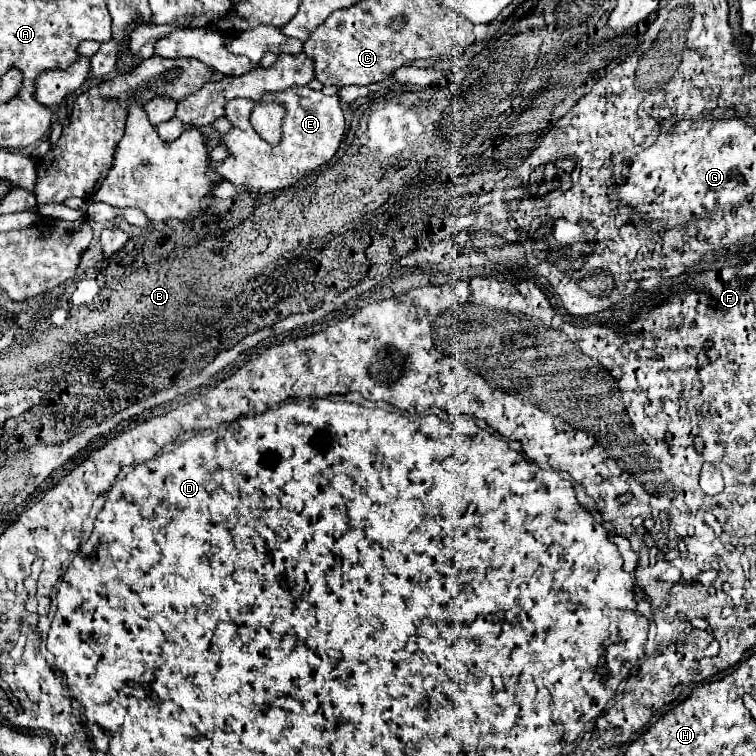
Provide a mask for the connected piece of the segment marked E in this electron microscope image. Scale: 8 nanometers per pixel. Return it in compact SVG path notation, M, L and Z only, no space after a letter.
M295 86L285 92L275 92L275 96L273 92L265 92L261 102L275 102L285 108L281 142L271 146L251 126L249 118L257 104L255 100L229 100L225 106L225 118L233 124L233 128L219 142L227 148L229 156L217 168L217 174L243 192L267 194L293 186L303 174L315 170L335 156L345 134L345 112L337 96L325 96L321 90L313 90L309 86Z

